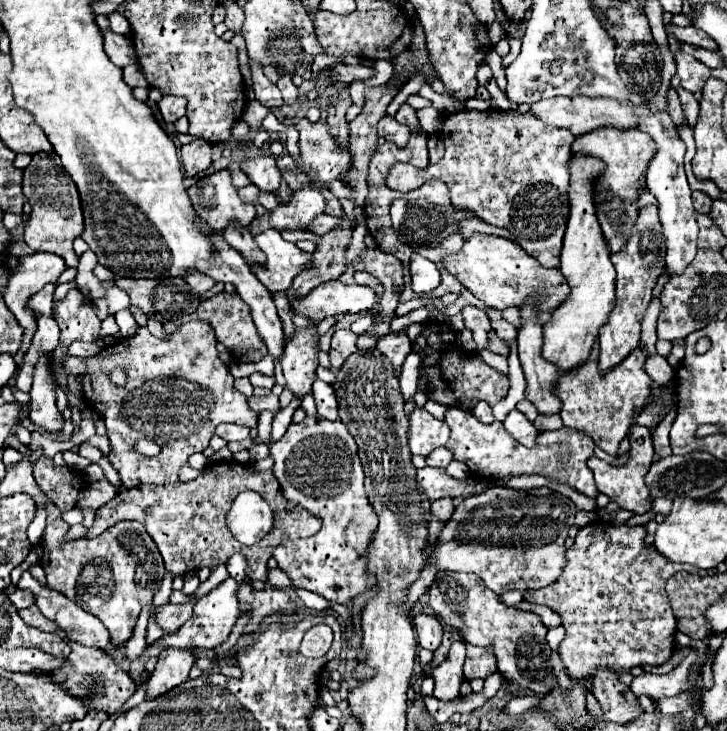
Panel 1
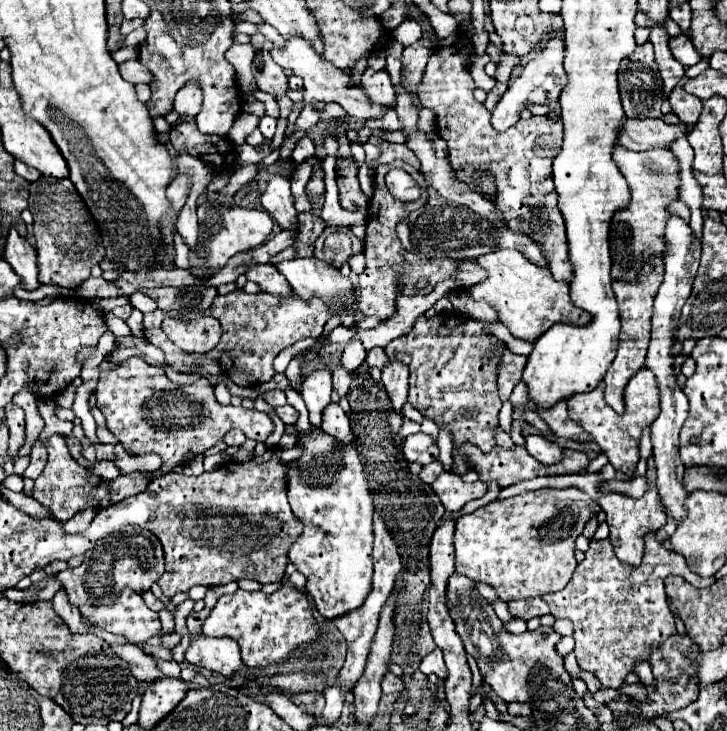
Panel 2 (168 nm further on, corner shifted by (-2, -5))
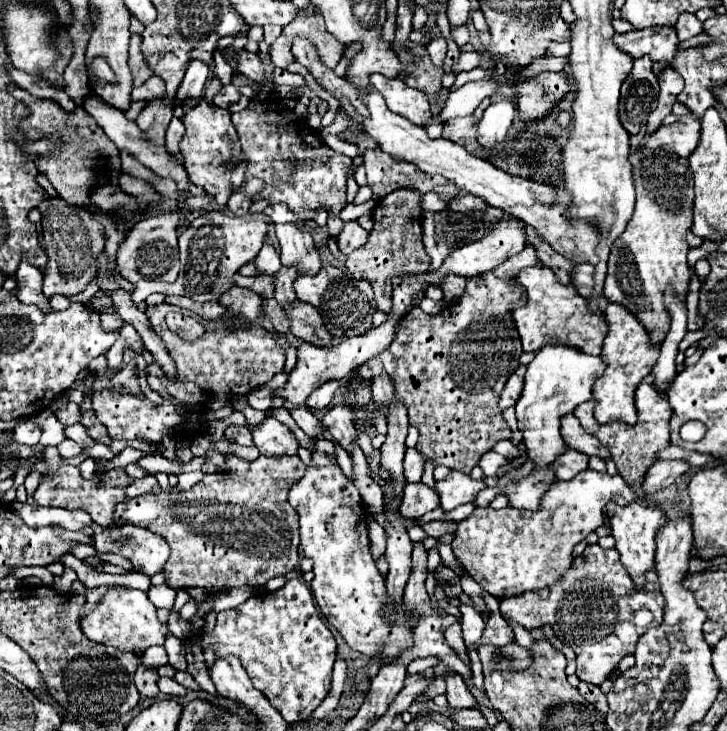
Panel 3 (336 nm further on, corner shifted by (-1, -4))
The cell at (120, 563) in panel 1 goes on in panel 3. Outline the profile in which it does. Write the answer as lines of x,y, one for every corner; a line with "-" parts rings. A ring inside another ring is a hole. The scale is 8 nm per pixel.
94,525
94,545
98,553
120,553
134,563
134,571
156,575
164,569
170,547
164,537
136,525
104,529

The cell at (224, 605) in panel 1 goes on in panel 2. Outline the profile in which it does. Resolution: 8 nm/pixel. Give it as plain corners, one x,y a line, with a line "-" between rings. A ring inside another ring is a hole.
199,632
191,638
189,648
185,652
185,658
191,664
203,662
203,668
219,672
225,678
229,678
233,672
237,672
243,664
241,654
239,654
239,646
233,638
229,638
229,636
223,636
223,638
205,636
203,632

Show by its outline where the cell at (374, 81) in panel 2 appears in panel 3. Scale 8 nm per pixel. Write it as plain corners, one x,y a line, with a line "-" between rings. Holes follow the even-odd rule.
374,73
370,81
380,91
380,95
386,99
390,111
410,119
416,125
426,125
430,121
432,111
430,111
426,93
414,91
402,79
386,79
378,73

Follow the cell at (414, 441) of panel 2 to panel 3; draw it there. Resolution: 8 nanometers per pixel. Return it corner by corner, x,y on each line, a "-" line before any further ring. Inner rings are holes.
406,449
406,457
404,457
404,477
408,483
420,483
422,479
422,471
424,471
424,459
422,455
418,455
416,449

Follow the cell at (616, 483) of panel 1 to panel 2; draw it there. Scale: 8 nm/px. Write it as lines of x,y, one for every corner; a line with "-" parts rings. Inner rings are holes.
653,456
647,458
647,492
645,496
641,498
631,498
627,494
619,494
619,492
603,492
601,486
603,486
603,476
601,472
593,472
593,474
583,474
583,476
553,476
553,478
533,478
529,480
523,480
517,484
511,485
506,488
502,488
499,492
499,498
510,498
523,493
523,490
538,490
541,488
567,488
567,486
573,486
573,488
579,488
583,490
587,496
591,496
601,508
603,512
607,514
607,524
611,528
611,540
615,544
615,554
619,556
619,560
623,562
631,562
631,566
637,566
641,562
641,556
643,556
643,536
651,530
659,530
663,524
665,524
665,512
663,512
663,506
659,502
659,492
657,492
657,486
655,486
655,462
653,462

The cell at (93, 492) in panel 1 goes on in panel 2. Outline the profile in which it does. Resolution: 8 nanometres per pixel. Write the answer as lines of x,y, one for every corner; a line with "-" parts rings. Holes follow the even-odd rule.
133,472
133,474
123,474
115,480
111,480
111,488
109,488
109,502
121,502
129,496
135,496
139,492
143,492
143,488
147,486
147,476
139,474
139,472

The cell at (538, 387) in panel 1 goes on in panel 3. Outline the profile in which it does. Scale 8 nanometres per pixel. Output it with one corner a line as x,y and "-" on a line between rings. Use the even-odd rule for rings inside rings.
566,415
562,419
562,437
570,449
580,451
588,457
600,457
600,459
610,457
610,451
598,439
594,439
590,433
586,433
574,415

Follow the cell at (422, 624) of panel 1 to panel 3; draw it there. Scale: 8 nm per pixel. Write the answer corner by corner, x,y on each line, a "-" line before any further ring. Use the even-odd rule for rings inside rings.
448,671
444,675
444,679
446,679
446,685
448,685
446,697
448,697
450,707
456,707
456,709
474,709
476,707
474,697
470,695
468,687
464,685
464,681
462,681
462,677
458,673

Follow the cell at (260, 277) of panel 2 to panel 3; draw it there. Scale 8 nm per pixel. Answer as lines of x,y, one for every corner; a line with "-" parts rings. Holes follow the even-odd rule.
298,301
296,305
288,305
286,317
290,323
292,335
296,335
298,339
304,339
306,343
316,345
316,347
330,345
332,333
324,327
320,313
314,307
310,307
308,303

